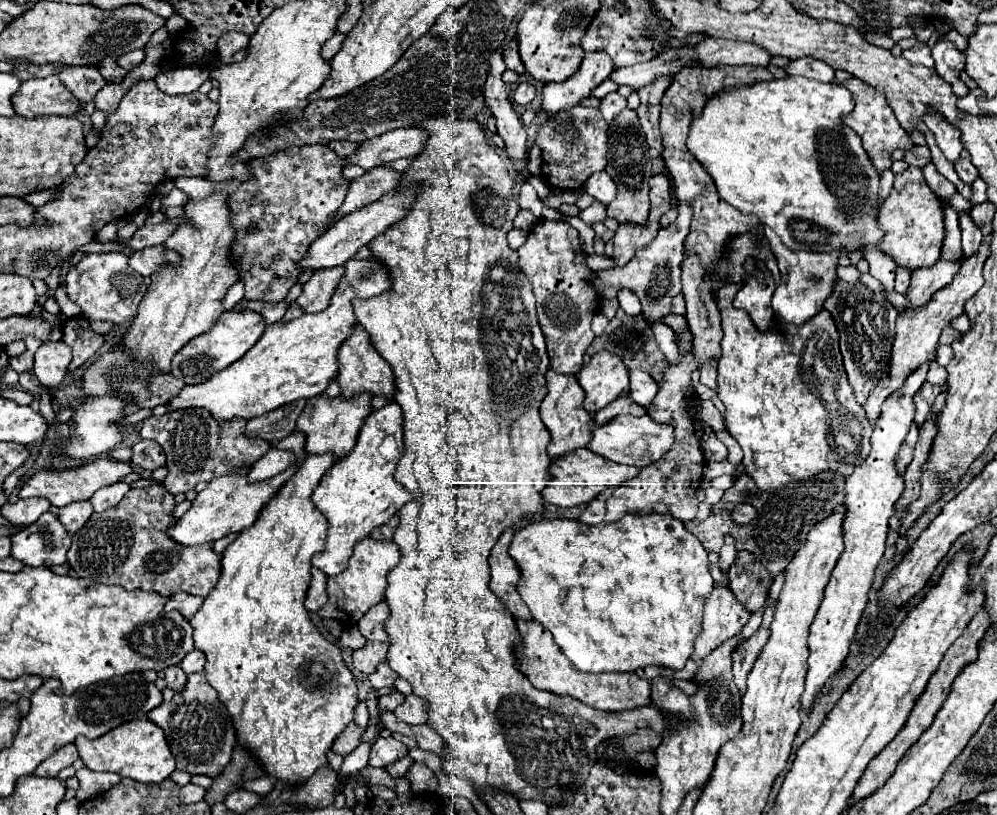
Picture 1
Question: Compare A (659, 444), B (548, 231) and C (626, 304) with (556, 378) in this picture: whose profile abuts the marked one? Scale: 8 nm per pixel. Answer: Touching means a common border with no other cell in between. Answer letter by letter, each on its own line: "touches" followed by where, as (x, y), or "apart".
A: touches (589, 434)
B: touches (562, 372)
C: apart

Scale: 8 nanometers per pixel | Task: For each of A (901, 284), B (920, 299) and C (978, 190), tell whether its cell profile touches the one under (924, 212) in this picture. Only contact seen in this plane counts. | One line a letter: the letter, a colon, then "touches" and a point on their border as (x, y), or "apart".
A: touches (904, 267)
B: touches (925, 267)
C: apart

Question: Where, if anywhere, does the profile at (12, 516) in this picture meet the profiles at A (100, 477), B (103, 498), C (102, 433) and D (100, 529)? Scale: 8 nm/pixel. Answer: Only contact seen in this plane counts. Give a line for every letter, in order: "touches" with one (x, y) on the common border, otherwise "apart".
A: touches (38, 496)
B: apart
C: apart
D: apart

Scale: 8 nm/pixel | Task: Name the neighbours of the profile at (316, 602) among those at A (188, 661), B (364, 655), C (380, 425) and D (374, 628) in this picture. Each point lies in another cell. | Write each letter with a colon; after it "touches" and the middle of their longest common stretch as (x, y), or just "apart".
A: apart
B: apart
C: touches (320, 570)
D: apart

